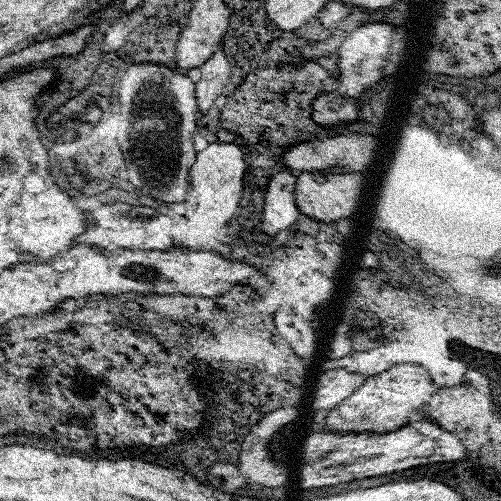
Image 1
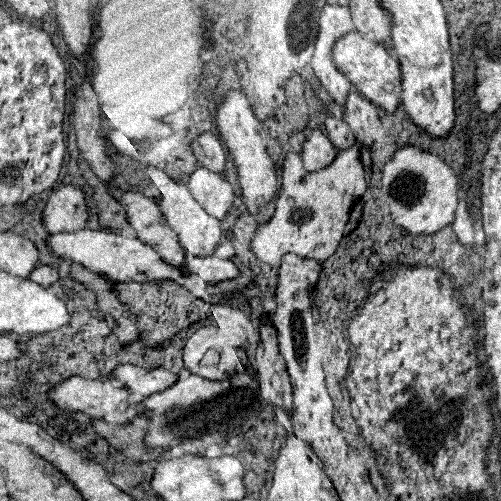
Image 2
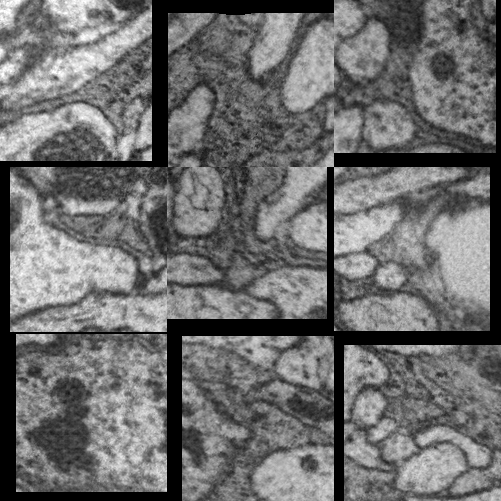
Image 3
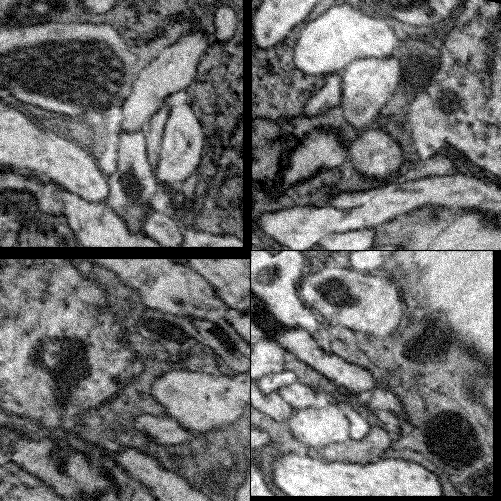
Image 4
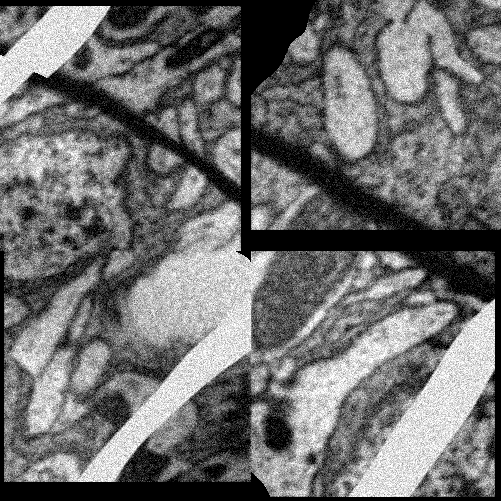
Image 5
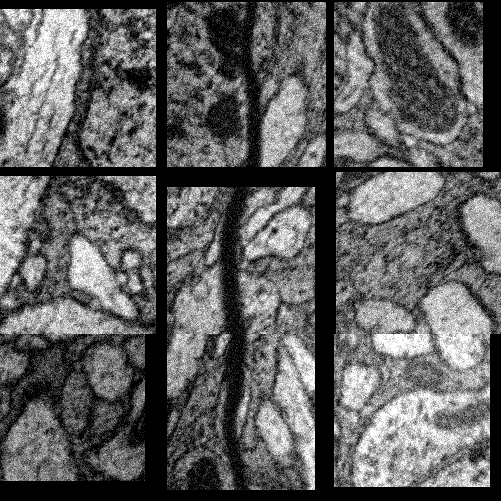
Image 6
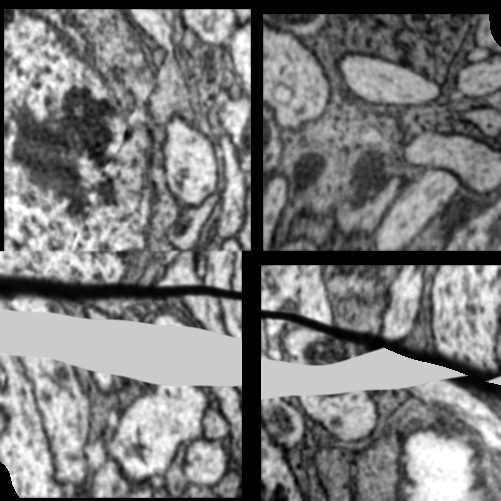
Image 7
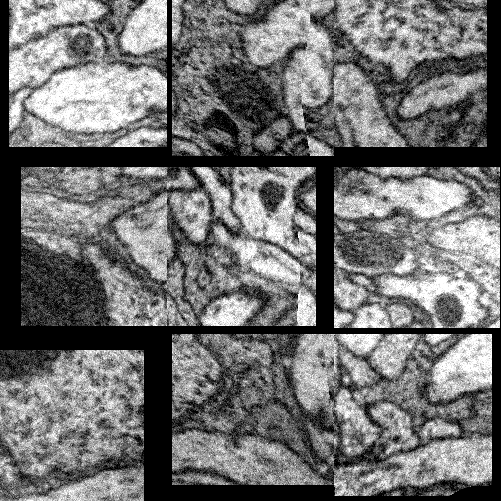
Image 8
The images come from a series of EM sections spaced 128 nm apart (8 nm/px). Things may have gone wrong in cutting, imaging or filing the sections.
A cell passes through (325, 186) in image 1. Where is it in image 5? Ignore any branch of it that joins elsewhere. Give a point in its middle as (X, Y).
(31, 351)

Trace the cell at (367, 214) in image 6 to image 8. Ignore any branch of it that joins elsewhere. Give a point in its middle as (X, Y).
(112, 98)

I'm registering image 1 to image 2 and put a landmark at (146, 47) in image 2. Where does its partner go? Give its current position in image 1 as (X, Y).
(452, 207)

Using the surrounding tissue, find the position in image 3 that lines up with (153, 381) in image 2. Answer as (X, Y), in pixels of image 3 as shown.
(197, 159)

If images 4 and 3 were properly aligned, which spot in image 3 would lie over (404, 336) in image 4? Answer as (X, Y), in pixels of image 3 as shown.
(484, 355)

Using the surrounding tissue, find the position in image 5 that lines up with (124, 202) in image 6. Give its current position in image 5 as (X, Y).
(137, 184)

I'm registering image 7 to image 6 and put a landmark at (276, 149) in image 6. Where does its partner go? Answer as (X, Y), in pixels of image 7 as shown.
(199, 153)

